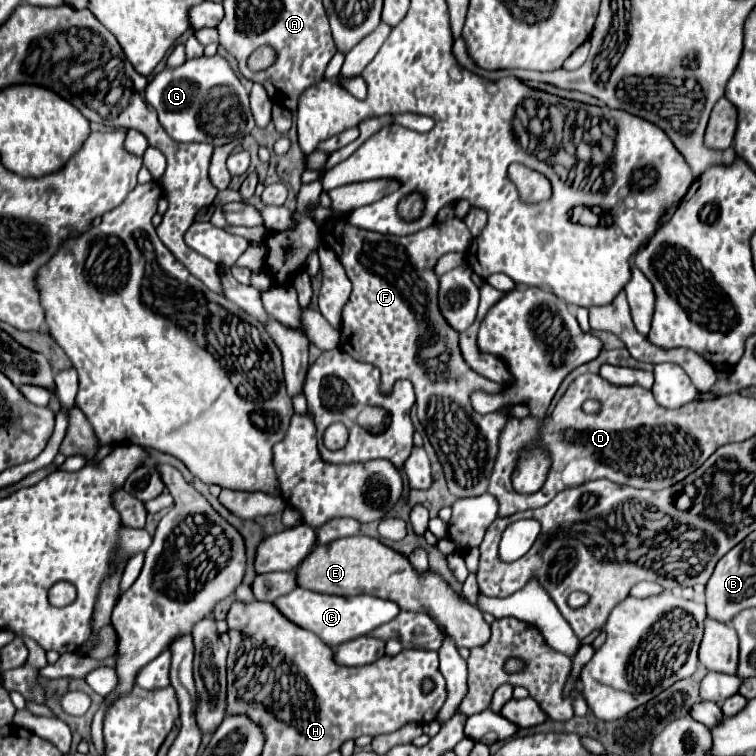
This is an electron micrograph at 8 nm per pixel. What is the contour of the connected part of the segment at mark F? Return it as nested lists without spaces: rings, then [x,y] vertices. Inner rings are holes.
[[[330,218],[330,220],[326,220],[326,222],[322,224],[322,228],[320,228],[320,238],[324,240],[324,244],[326,244],[328,248],[332,248],[332,250],[336,252],[338,260],[344,264],[346,274],[348,274],[348,278],[350,278],[350,282],[352,282],[352,294],[350,294],[350,300],[348,300],[348,304],[344,306],[344,312],[342,312],[342,328],[340,328],[342,338],[340,338],[340,348],[342,348],[346,354],[350,354],[352,358],[358,358],[358,360],[362,360],[362,362],[368,362],[368,364],[374,364],[374,366],[380,368],[380,390],[382,390],[382,392],[388,392],[388,390],[392,388],[392,384],[397,380],[402,380],[402,378],[410,380],[410,382],[414,384],[414,390],[416,390],[418,420],[422,422],[422,426],[424,426],[424,430],[426,430],[426,434],[428,434],[428,438],[430,438],[430,444],[434,446],[434,450],[436,450],[436,454],[438,454],[438,460],[440,460],[440,464],[442,464],[442,470],[444,470],[444,476],[446,476],[446,482],[448,482],[448,488],[450,488],[452,496],[456,496],[456,498],[470,498],[470,496],[482,496],[482,494],[486,494],[486,490],[488,490],[488,480],[490,480],[490,474],[492,474],[496,456],[498,456],[500,434],[502,434],[502,428],[506,426],[506,422],[510,420],[510,408],[512,408],[512,404],[502,406],[502,408],[498,408],[496,412],[484,414],[484,416],[472,410],[472,404],[470,404],[472,392],[482,390],[482,392],[498,394],[498,392],[504,392],[506,386],[496,384],[496,382],[480,376],[480,374],[474,372],[474,370],[466,364],[466,360],[462,358],[460,346],[458,346],[460,334],[446,322],[446,318],[444,318],[442,312],[440,312],[440,306],[438,306],[438,276],[434,274],[434,266],[436,266],[436,262],[438,262],[440,256],[448,254],[448,252],[466,252],[466,250],[470,248],[470,244],[472,244],[472,234],[470,234],[470,230],[466,228],[466,224],[464,224],[460,218],[452,218],[452,220],[444,222],[444,224],[432,224],[432,226],[420,230],[420,232],[416,232],[416,234],[390,236],[390,234],[378,234],[378,232],[368,232],[368,230],[352,228],[344,218]]]

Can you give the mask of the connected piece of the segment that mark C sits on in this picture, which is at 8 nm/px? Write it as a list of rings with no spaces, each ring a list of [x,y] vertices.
[[[296,588],[296,592],[290,592],[288,596],[280,596],[280,600],[274,602],[280,612],[292,620],[294,624],[312,630],[318,638],[322,638],[326,644],[330,644],[330,648],[336,648],[342,642],[348,642],[352,638],[370,634],[372,630],[376,630],[378,626],[394,620],[400,612],[400,608],[394,602],[376,598],[376,596],[368,596],[368,594],[360,594],[360,596],[330,596],[330,594],[320,594],[320,592],[312,592],[306,588]]]

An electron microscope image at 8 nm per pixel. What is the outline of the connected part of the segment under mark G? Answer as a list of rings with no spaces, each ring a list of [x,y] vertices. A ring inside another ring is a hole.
[[[220,54],[198,56],[194,60],[186,60],[178,68],[164,68],[148,84],[146,96],[148,102],[156,108],[160,124],[176,142],[208,142],[212,146],[222,146],[232,140],[244,138],[252,132],[252,128],[256,128],[248,92],[230,68],[228,60]]]

